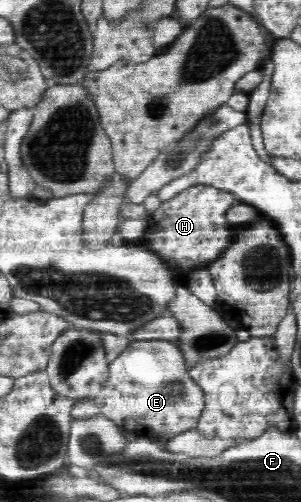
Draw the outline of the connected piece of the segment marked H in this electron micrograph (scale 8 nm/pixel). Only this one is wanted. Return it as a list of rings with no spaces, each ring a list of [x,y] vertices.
[[[209,185],[192,186],[151,214],[143,236],[145,243],[184,278],[196,268],[209,266],[226,249],[233,228],[225,213],[237,202],[237,196],[229,191]]]

